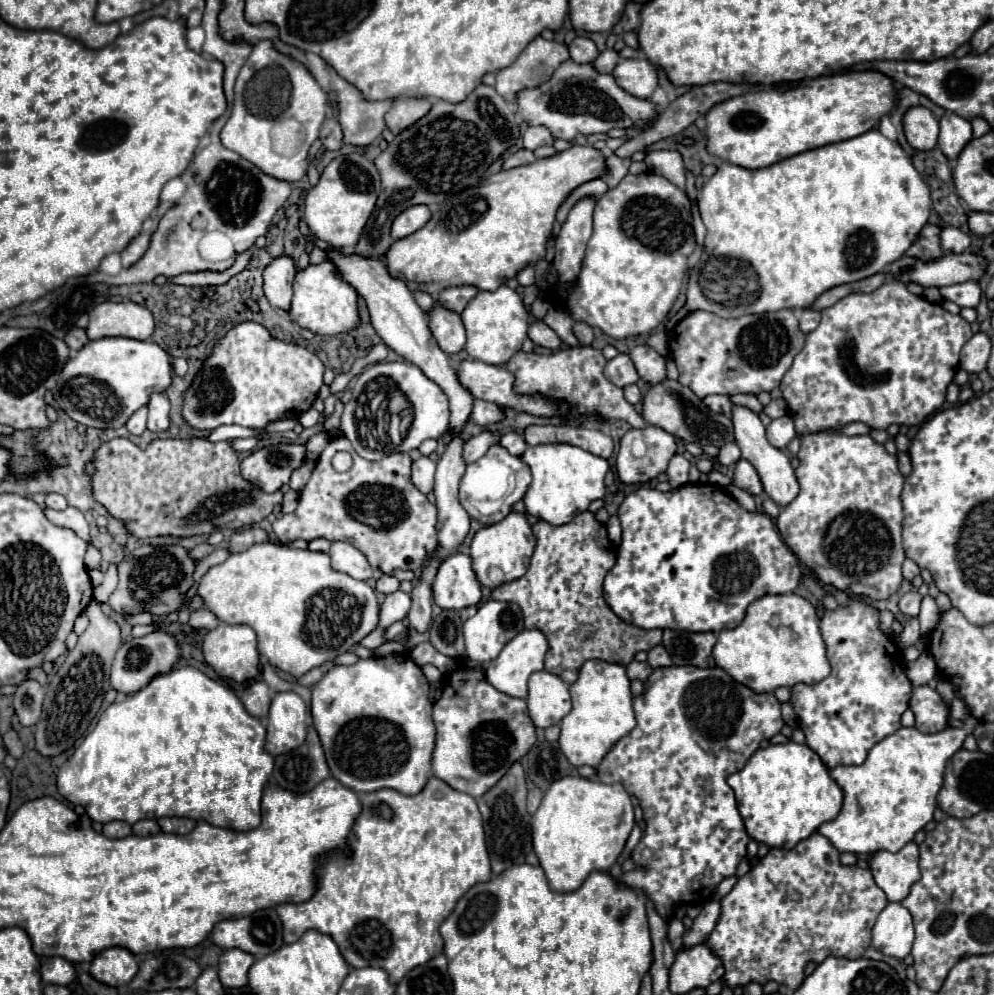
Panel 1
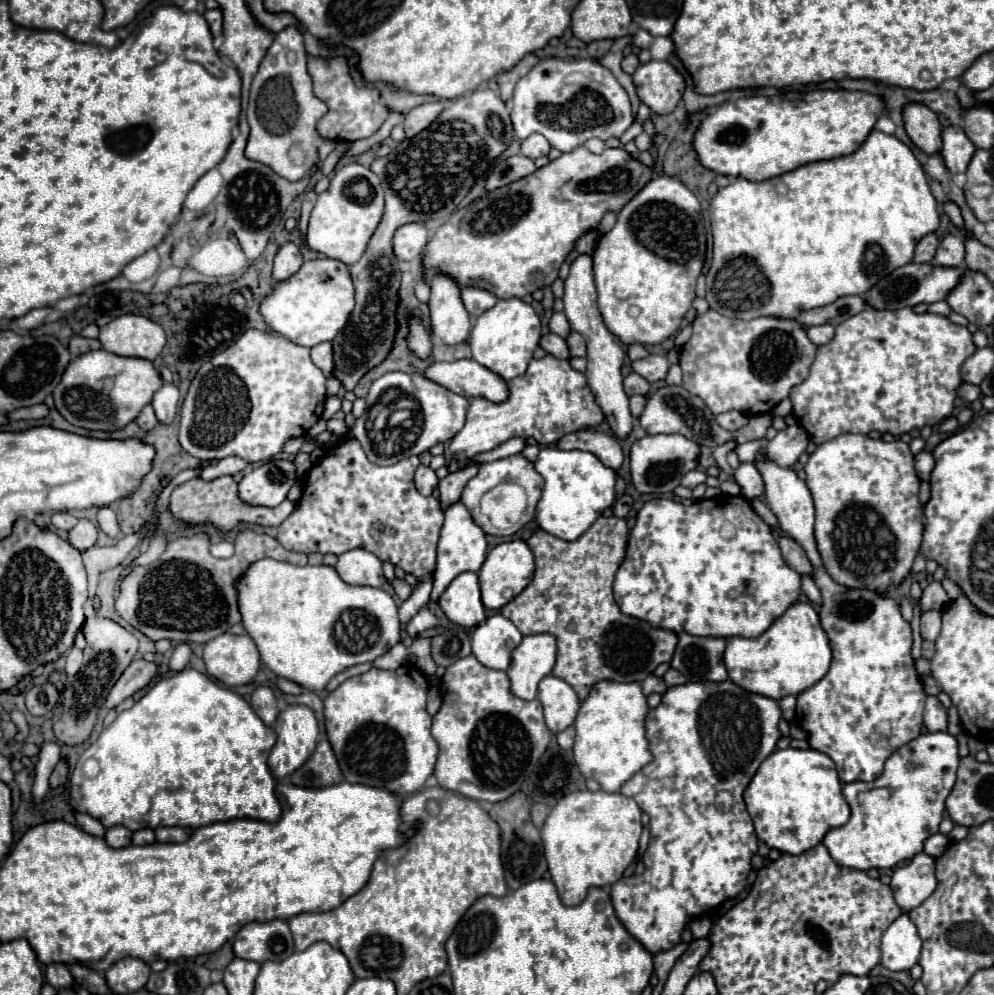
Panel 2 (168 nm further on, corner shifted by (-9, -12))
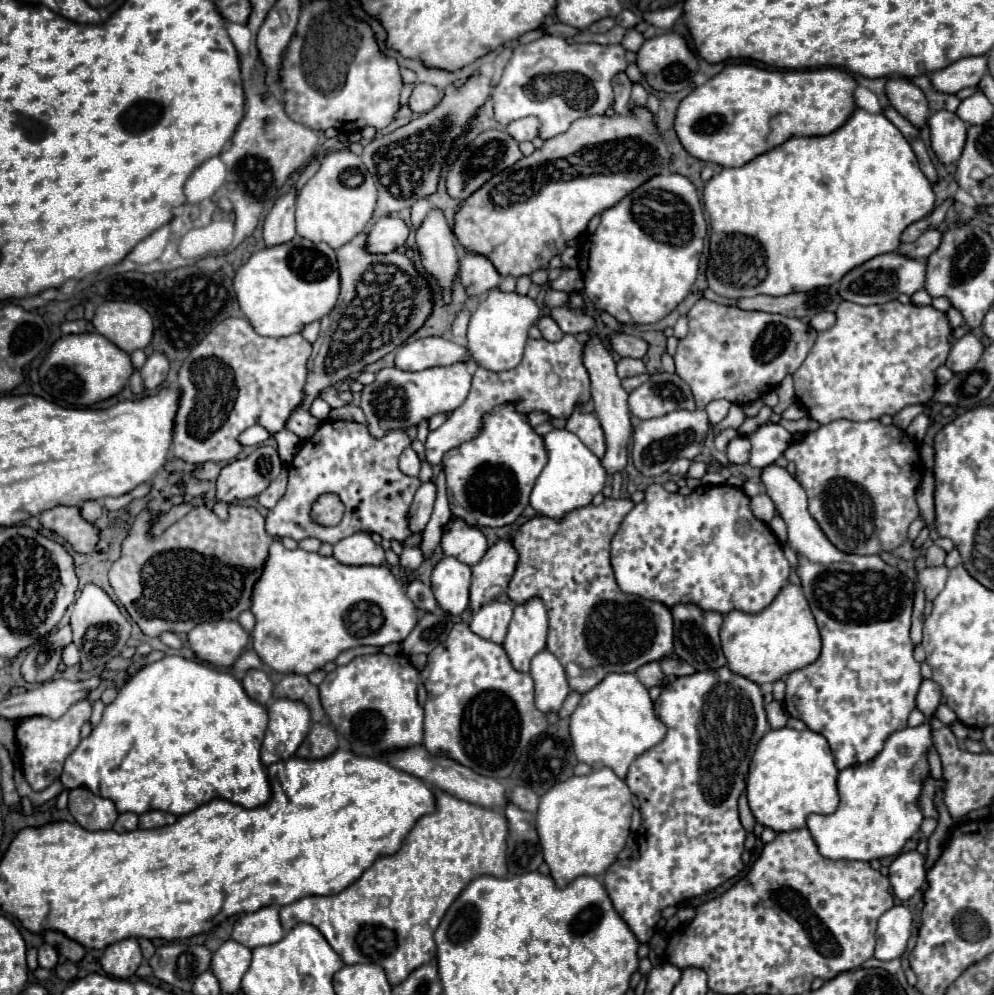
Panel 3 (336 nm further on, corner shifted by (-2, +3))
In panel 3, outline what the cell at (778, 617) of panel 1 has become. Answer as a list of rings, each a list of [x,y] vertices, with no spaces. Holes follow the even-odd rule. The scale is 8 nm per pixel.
[[[785,584],[775,600],[757,614],[733,610],[721,626],[721,648],[727,666],[755,684],[781,680],[785,674],[813,664],[821,652],[821,636],[801,586]]]

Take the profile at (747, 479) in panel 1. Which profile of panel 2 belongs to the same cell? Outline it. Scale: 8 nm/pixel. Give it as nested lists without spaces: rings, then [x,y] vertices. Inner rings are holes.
[[[740,463],[740,467],[734,471],[734,479],[748,501],[754,501],[764,495],[764,481],[754,463]]]

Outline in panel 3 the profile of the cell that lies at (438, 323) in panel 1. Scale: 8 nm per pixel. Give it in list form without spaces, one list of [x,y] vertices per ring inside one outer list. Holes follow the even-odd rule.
[[[439,208],[427,212],[425,220],[417,228],[417,248],[423,268],[435,276],[443,288],[445,302],[451,300],[451,284],[459,268],[453,232]]]

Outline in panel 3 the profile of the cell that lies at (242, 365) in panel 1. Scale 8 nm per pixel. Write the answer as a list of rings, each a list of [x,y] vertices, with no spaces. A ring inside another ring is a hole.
[[[245,318],[221,320],[189,354],[179,370],[179,412],[173,432],[173,454],[189,464],[203,466],[209,460],[229,460],[241,450],[237,436],[253,424],[261,424],[271,434],[285,428],[289,414],[303,400],[303,384],[307,376],[307,358],[311,356],[311,344],[301,334],[285,338],[259,336]]]

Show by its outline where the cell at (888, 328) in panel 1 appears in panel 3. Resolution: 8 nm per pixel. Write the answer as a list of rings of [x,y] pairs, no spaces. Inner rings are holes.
[[[891,300],[887,304],[859,306],[841,302],[837,308],[837,324],[831,330],[819,332],[815,346],[809,350],[801,368],[793,374],[795,396],[807,408],[807,414],[819,424],[833,420],[879,420],[883,414],[897,414],[905,406],[923,404],[935,394],[935,370],[945,364],[951,350],[951,328],[947,316],[933,306],[901,304]]]

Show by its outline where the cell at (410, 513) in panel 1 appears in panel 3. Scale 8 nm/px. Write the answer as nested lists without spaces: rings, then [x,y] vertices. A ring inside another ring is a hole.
[[[325,420],[317,432],[307,438],[301,450],[289,464],[289,484],[285,496],[269,510],[265,530],[269,536],[289,536],[295,542],[303,538],[319,538],[321,542],[335,544],[355,532],[377,532],[385,540],[403,542],[409,536],[407,510],[421,486],[419,478],[405,476],[397,460],[401,452],[411,444],[405,430],[395,428],[383,438],[369,434],[365,424],[347,420]],[[335,492],[345,504],[345,516],[337,526],[319,526],[311,522],[311,504],[319,494]]]

